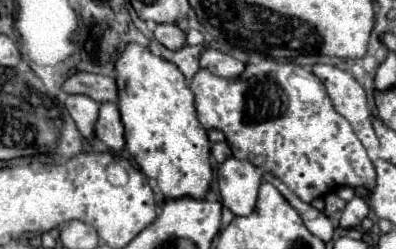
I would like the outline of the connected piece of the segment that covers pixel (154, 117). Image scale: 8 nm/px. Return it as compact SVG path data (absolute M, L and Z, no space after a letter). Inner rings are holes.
M128 42L114 64L114 72L118 90L116 106L124 126L126 148L138 160L144 174L156 178L168 198L205 198L212 180L212 166L208 162L212 144L196 118L194 94L182 70L148 48Z

